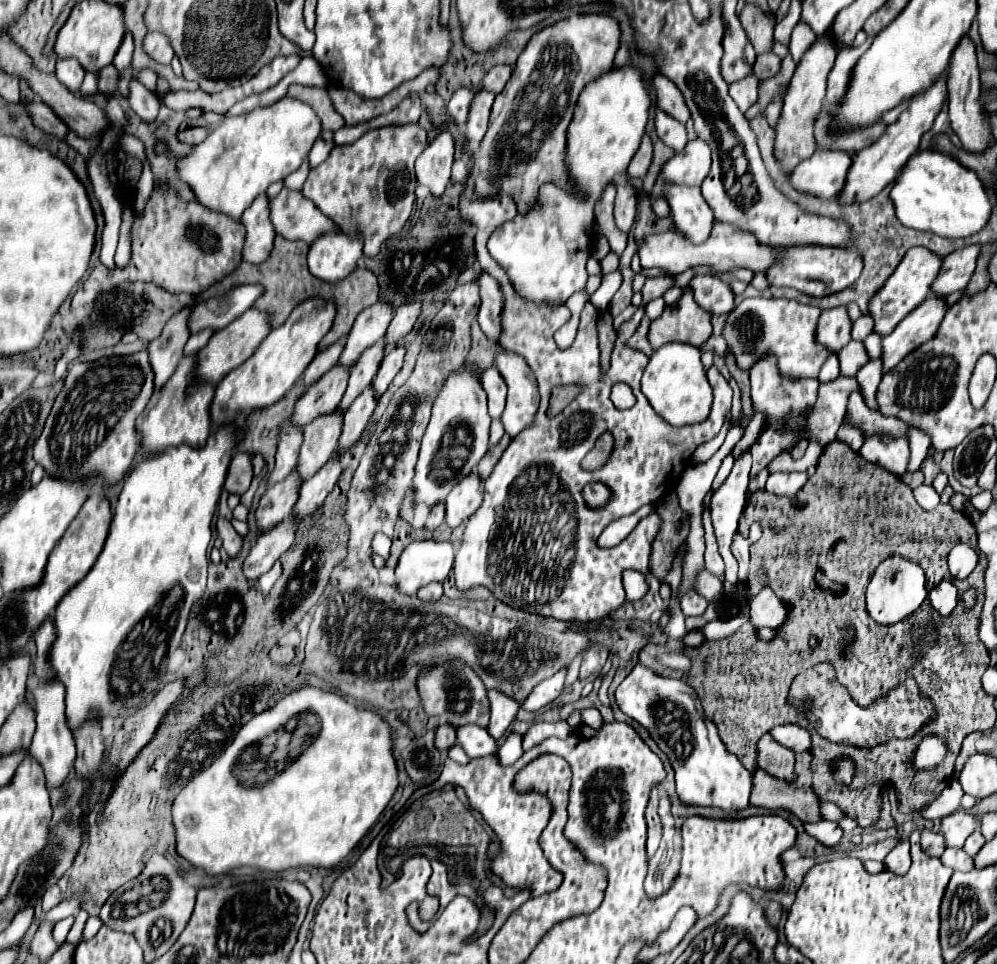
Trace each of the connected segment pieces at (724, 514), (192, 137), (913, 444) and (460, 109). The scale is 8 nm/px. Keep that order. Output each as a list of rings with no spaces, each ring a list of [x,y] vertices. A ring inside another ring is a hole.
[[[750,453],[742,455],[734,463],[734,469],[724,481],[724,485],[712,495],[712,501],[710,501],[710,517],[712,517],[714,535],[718,539],[720,555],[726,563],[726,581],[732,585],[736,585],[738,581],[738,561],[732,555],[730,545],[738,527],[738,519],[748,499],[746,487],[748,487],[750,465],[752,465],[752,455]]]
[[[186,127],[184,131],[178,133],[178,141],[180,143],[188,143],[188,145],[198,145],[206,139],[208,131],[206,129],[200,129],[200,127]]]
[[[910,427],[908,429],[908,441],[910,441],[910,463],[908,463],[908,471],[918,471],[918,467],[922,465],[922,461],[928,455],[930,449],[930,437],[920,431],[918,427]]]
[[[458,89],[448,101],[448,115],[454,117],[458,129],[464,129],[472,103],[472,89]]]

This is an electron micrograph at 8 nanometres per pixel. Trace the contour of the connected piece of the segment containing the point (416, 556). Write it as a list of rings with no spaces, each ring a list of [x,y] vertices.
[[[414,541],[410,543],[396,567],[398,589],[414,595],[432,581],[444,581],[454,565],[454,545],[450,541]]]

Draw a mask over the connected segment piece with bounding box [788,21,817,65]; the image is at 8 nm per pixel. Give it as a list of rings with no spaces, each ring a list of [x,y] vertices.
[[[799,21],[792,31],[788,46],[789,52],[796,65],[816,39],[817,35],[812,29],[806,23]]]

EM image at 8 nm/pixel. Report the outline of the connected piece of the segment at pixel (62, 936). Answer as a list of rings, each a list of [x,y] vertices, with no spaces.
[[[68,917],[68,919],[62,919],[62,921],[56,923],[56,927],[54,927],[54,939],[56,939],[58,945],[62,945],[66,941],[66,935],[68,935],[72,923],[74,923],[74,917]]]

